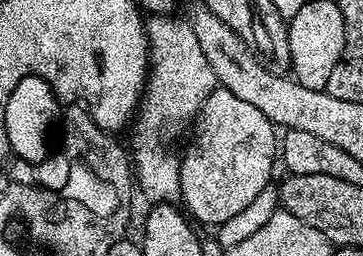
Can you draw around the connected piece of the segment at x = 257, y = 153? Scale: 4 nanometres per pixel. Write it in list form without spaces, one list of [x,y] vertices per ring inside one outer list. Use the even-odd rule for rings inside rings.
[[[216,87],[205,99],[194,125],[191,142],[181,153],[181,201],[200,226],[218,227],[249,207],[263,188],[272,184],[271,168],[277,165],[277,129],[257,107],[222,87]]]

